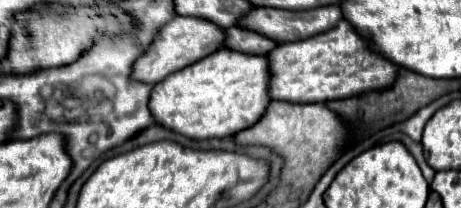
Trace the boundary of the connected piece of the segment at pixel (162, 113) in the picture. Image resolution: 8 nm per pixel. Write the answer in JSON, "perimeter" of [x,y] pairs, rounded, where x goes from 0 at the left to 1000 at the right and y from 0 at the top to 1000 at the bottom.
{"perimeter":[[[477,236],[338,399],[325,447],[321,524],[343,601],[399,659],[499,659],[538,620],[573,553],[573,514],[586,495],[573,457],[573,399],[581,399],[573,264],[512,264],[512,245]]]}

